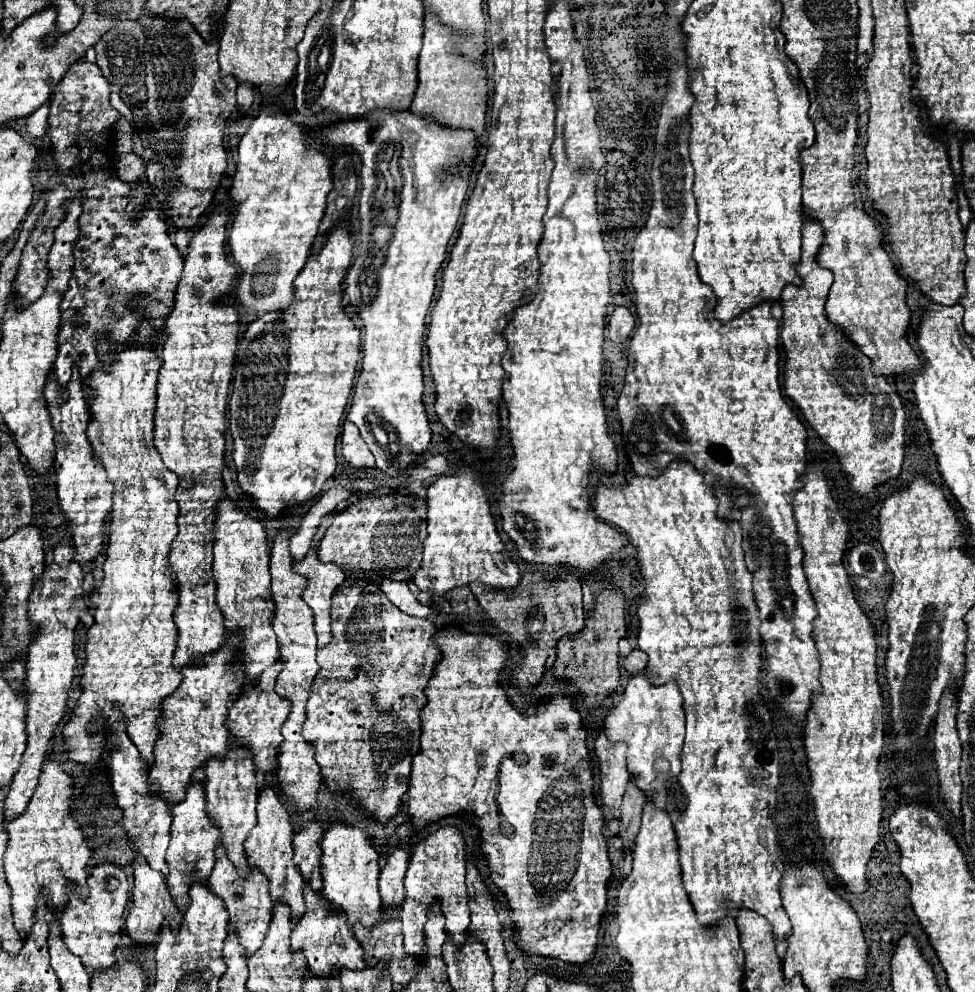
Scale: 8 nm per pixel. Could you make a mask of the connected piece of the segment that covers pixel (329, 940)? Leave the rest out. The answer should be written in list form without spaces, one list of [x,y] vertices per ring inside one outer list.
[[[310,885],[304,887],[304,901],[306,901],[306,911],[292,927],[290,939],[292,939],[292,949],[304,951],[308,959],[308,967],[316,975],[330,975],[330,971],[338,971],[340,967],[348,967],[348,969],[366,967],[364,949],[360,947],[360,941],[352,933],[346,913],[340,909],[334,909],[328,903],[328,899],[320,891],[314,891]]]

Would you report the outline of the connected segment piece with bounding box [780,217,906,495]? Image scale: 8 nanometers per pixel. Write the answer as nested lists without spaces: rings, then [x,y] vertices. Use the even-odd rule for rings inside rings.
[[[804,217],[802,259],[796,265],[802,283],[782,289],[784,321],[780,339],[786,351],[784,391],[802,409],[826,445],[838,453],[842,469],[852,475],[852,491],[866,495],[876,485],[898,477],[904,459],[906,415],[894,385],[884,375],[876,375],[870,359],[826,317],[824,303],[832,285],[832,271],[820,267],[816,261],[822,237],[822,223]]]

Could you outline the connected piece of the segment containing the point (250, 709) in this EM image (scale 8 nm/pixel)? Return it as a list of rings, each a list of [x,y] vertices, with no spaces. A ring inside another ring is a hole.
[[[278,659],[272,667],[268,667],[266,671],[262,671],[262,675],[258,677],[258,681],[252,687],[246,687],[232,703],[230,703],[230,715],[226,719],[226,725],[230,729],[230,733],[234,737],[240,737],[242,743],[246,743],[252,753],[254,753],[254,763],[256,769],[268,773],[276,767],[276,751],[282,743],[282,723],[286,721],[288,713],[290,713],[290,701],[282,699],[276,691],[274,691],[274,681],[278,677],[278,671],[282,669],[282,659]]]

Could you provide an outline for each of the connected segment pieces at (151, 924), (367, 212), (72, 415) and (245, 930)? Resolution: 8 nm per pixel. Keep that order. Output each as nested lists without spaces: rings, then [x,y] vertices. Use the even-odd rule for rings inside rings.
[[[140,857],[134,859],[132,869],[134,869],[134,891],[132,891],[132,905],[126,919],[128,935],[134,939],[134,943],[152,943],[164,923],[168,923],[170,927],[174,927],[174,931],[178,931],[178,923],[182,923],[182,913],[170,895],[166,877],[160,871],[150,869],[146,859]]]
[[[370,111],[370,115],[362,115],[362,119],[348,119],[340,125],[336,125],[334,129],[330,129],[328,133],[322,135],[330,145],[350,145],[354,147],[360,157],[362,157],[362,191],[360,191],[360,241],[362,245],[358,245],[358,255],[354,265],[350,267],[348,275],[346,275],[346,283],[344,283],[344,293],[348,295],[348,303],[356,307],[358,317],[362,319],[362,369],[356,381],[356,391],[352,397],[352,405],[348,411],[348,419],[352,423],[356,423],[356,427],[360,429],[362,439],[366,441],[366,445],[370,447],[372,455],[376,457],[376,465],[386,471],[390,477],[398,477],[404,475],[408,467],[412,467],[416,463],[416,457],[426,451],[432,431],[428,427],[428,417],[422,405],[422,393],[424,393],[424,383],[422,383],[422,369],[420,369],[420,361],[422,361],[422,341],[424,341],[424,331],[426,331],[426,313],[430,309],[432,297],[434,297],[434,287],[436,287],[436,271],[440,269],[444,255],[446,255],[446,247],[448,241],[454,235],[458,217],[460,217],[460,209],[462,209],[462,201],[466,197],[466,189],[468,189],[468,179],[474,167],[474,141],[476,141],[476,133],[470,129],[458,129],[458,127],[446,127],[442,123],[438,123],[436,119],[418,115],[414,111]],[[374,429],[382,429],[386,433],[386,443],[380,443]]]
[[[72,367],[72,379],[68,385],[60,385],[56,381],[54,369],[50,371],[50,381],[46,385],[46,403],[52,415],[52,427],[56,431],[54,445],[54,467],[56,467],[56,485],[58,485],[58,501],[62,511],[72,525],[72,541],[76,549],[76,561],[88,563],[102,551],[104,531],[106,531],[106,517],[112,507],[112,485],[106,479],[106,471],[98,459],[94,459],[94,451],[90,447],[86,427],[90,421],[88,405],[82,393],[82,375],[78,367]],[[66,397],[66,399],[64,399]]]
[[[218,843],[218,847],[216,847],[216,863],[214,863],[214,871],[210,873],[208,885],[216,895],[220,895],[224,899],[226,909],[230,913],[230,923],[234,925],[246,953],[248,955],[254,953],[262,945],[262,939],[266,937],[268,923],[272,919],[272,907],[274,905],[272,905],[272,899],[270,899],[268,879],[262,877],[262,871],[252,871],[252,869],[248,869],[246,877],[242,877],[238,873],[238,869],[230,863],[222,843]]]

